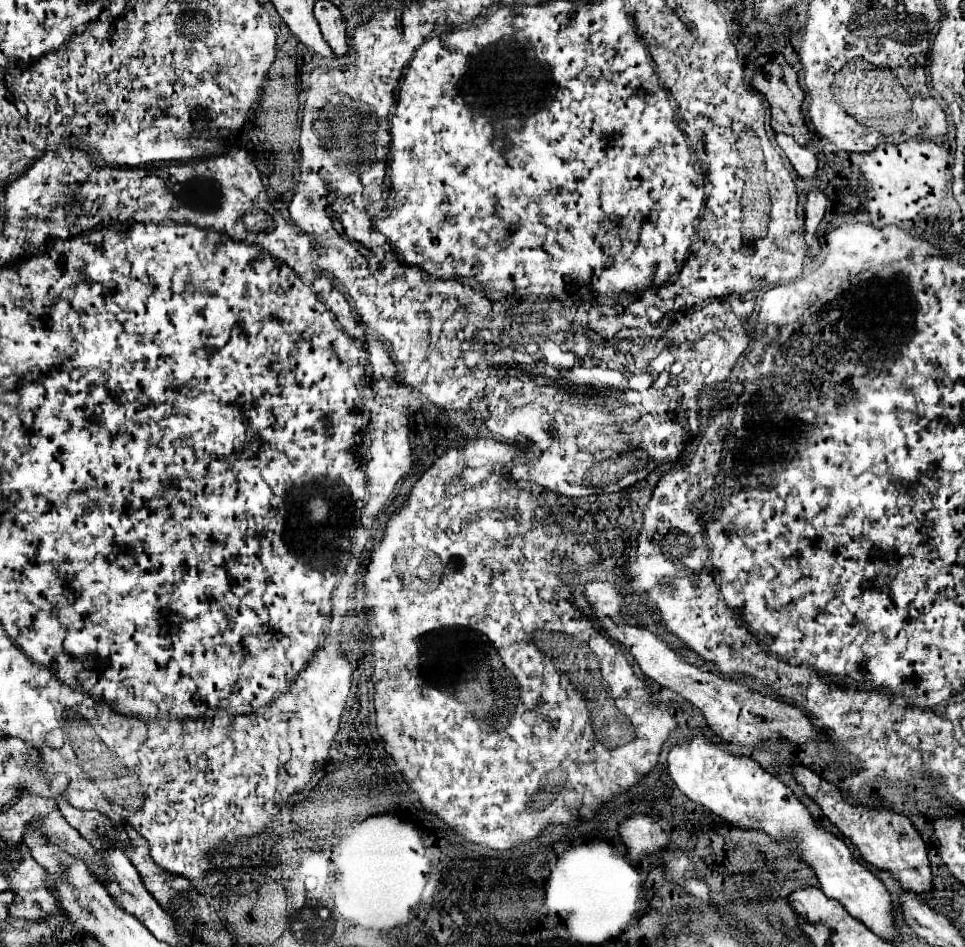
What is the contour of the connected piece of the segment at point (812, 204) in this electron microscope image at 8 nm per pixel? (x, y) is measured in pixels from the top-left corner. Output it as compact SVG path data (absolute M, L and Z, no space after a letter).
M812 189L806 193L806 199L804 199L804 213L806 213L804 231L806 231L806 241L812 249L810 255L816 255L816 251L818 251L818 241L814 239L814 233L816 233L816 229L824 217L826 205L828 205L828 199L820 189Z

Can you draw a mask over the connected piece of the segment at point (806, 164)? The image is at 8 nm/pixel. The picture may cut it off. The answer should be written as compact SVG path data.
M776 133L776 143L782 147L782 151L786 153L786 157L790 159L792 167L796 169L796 173L800 177L814 177L816 155L810 145L800 147L800 143L796 143L796 139L792 139L790 135L784 135L784 133Z

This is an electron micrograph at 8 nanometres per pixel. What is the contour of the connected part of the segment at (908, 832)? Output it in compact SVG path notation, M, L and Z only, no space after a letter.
M800 763L790 765L790 771L792 771L796 783L804 787L806 795L814 803L818 803L822 813L844 833L844 837L848 837L858 847L858 851L862 853L862 857L868 863L872 863L878 869L890 871L892 877L896 877L904 889L908 887L914 893L926 893L932 889L932 873L930 873L930 863L926 857L926 845L920 839L920 835L916 833L916 829L912 827L908 817L896 815L892 811L868 809L862 805L852 807L850 803L846 803L842 799L838 787L820 779L816 773L812 773L808 767L804 767Z

